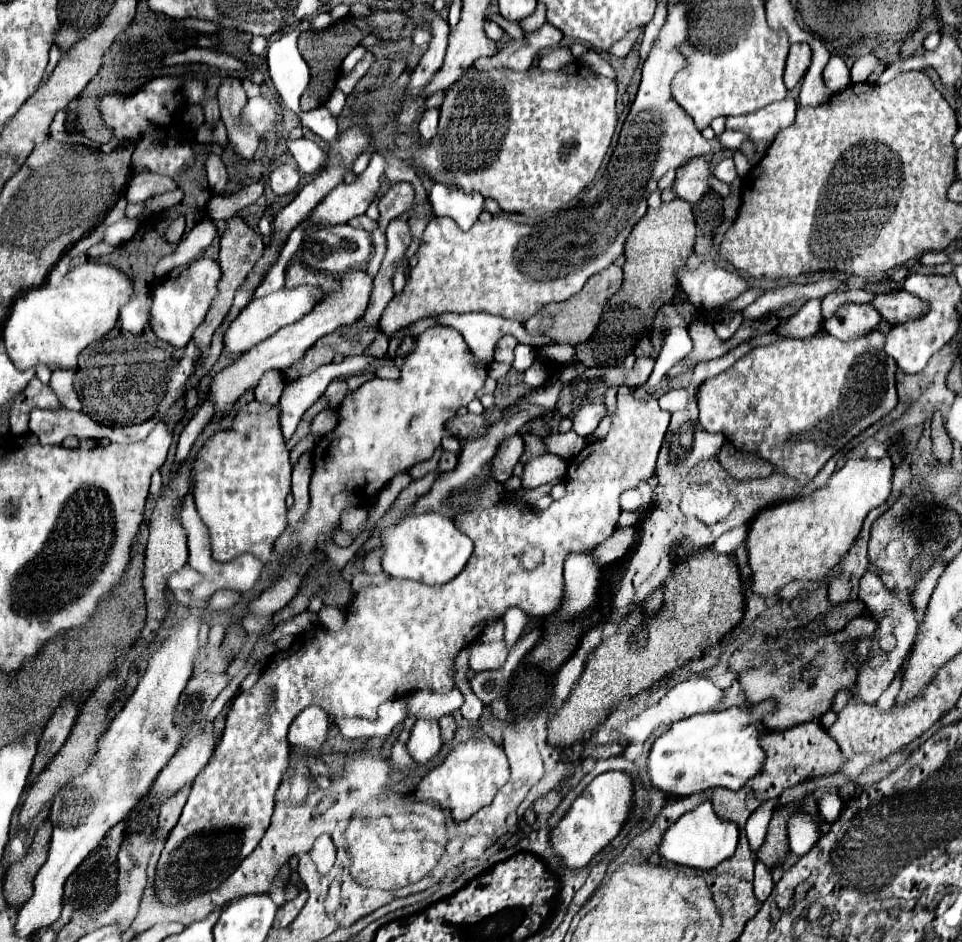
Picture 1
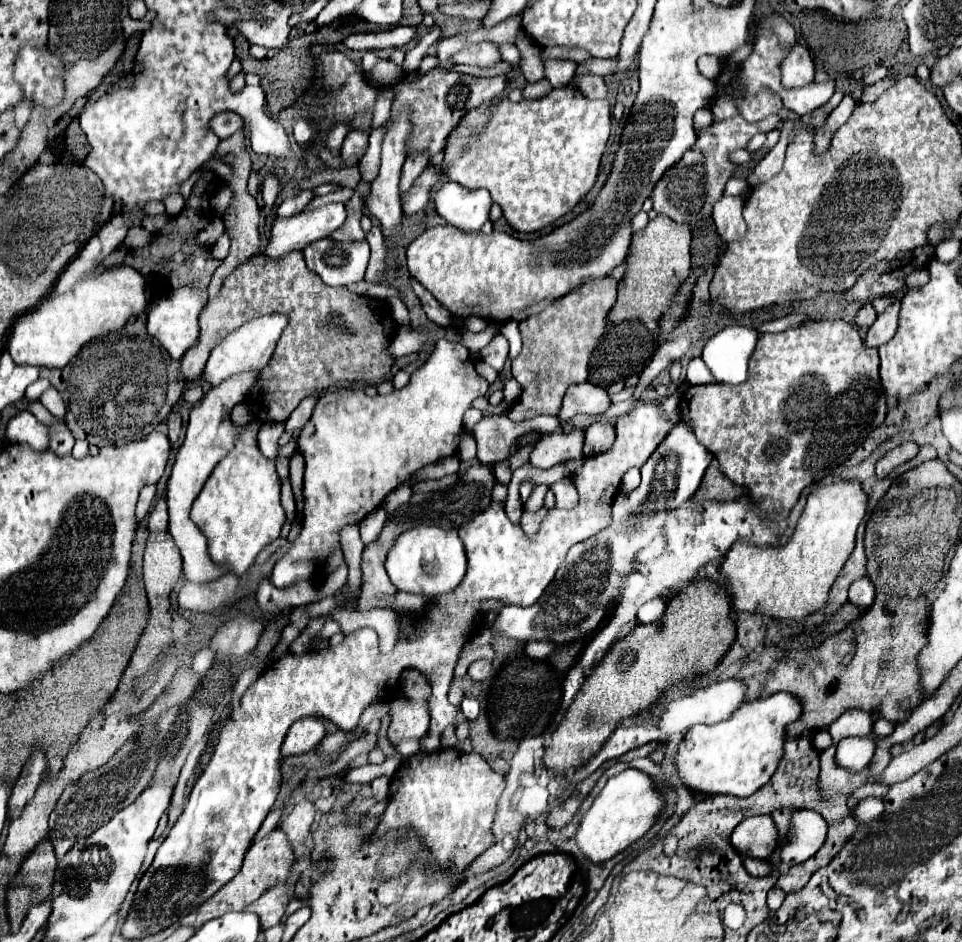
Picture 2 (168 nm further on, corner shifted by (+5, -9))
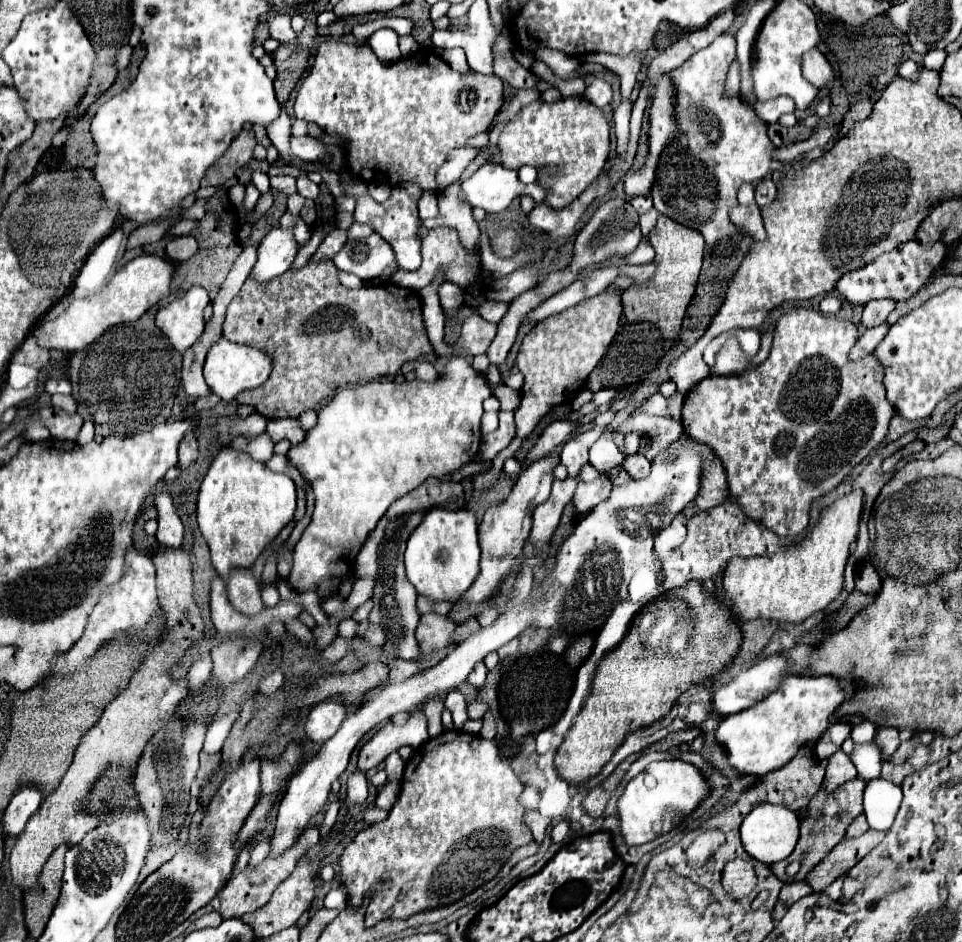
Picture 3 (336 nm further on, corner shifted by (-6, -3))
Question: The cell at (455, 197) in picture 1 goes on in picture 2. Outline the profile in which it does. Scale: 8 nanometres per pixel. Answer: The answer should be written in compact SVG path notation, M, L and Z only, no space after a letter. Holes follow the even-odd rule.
M444 182L442 188L434 192L434 208L450 226L462 232L480 232L482 224L488 220L492 200L486 190L466 192L466 188Z

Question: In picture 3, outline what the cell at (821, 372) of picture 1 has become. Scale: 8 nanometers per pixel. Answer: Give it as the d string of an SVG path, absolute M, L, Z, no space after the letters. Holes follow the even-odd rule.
M797 308L797 310L781 316L779 322L775 324L771 354L763 364L753 366L753 370L749 368L749 370L745 370L741 374L733 374L733 376L711 374L703 382L699 382L695 388L691 388L689 394L685 396L685 404L683 404L683 412L681 412L681 424L683 424L685 434L689 434L693 440L697 440L701 444L707 444L721 458L723 468L727 472L729 496L733 498L733 502L739 504L741 510L749 518L753 518L757 524L769 528L777 536L791 536L793 538L793 536L801 534L809 524L811 504L817 498L829 494L833 488L837 488L843 482L843 478L847 478L853 472L853 468L857 464L861 464L861 460L867 458L867 454L883 442L883 438L887 434L889 420L893 418L895 410L889 404L889 400L885 398L885 386L881 382L881 366L877 366L873 354L869 354L869 358L863 358L859 362L847 360L847 354L849 354L849 350L857 338L859 338L859 332L857 332L853 322L841 322L833 316L825 316L825 314L819 314L819 312L809 310L809 308Z

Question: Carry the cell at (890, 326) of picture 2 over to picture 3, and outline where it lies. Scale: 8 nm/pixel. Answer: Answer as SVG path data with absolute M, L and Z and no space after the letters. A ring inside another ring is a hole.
M881 324L881 326L875 326L873 330L865 330L859 340L855 342L855 346L851 348L849 352L849 360L861 360L865 358L867 354L871 354L875 350L875 346L885 338L889 330L889 324Z

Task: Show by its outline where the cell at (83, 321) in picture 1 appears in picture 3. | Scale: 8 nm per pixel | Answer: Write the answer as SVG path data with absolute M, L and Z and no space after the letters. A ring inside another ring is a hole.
M143 254L129 260L121 270L115 272L111 282L97 294L87 296L83 300L73 300L73 304L59 318L51 322L43 322L45 338L39 340L41 346L49 350L65 350L77 352L85 350L91 342L95 342L107 328L117 324L127 324L139 320L153 304L159 304L163 298L171 294L171 280L175 274L175 264L171 260Z

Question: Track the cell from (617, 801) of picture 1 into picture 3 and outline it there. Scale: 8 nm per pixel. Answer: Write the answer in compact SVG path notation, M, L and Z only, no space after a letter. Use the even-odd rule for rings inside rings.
M669 760L669 762L651 762L651 766L635 776L623 796L619 798L619 818L621 818L621 834L629 846L645 844L655 840L661 834L667 834L675 828L673 822L663 818L665 806L679 808L685 816L689 816L701 800L711 792L711 784L705 780L703 772L683 760Z

